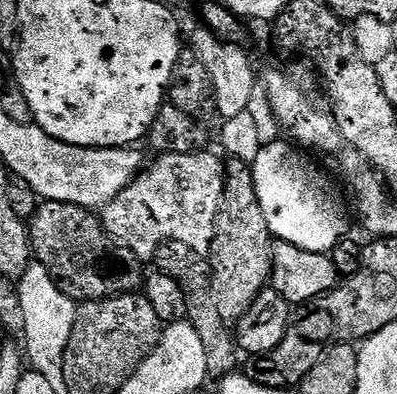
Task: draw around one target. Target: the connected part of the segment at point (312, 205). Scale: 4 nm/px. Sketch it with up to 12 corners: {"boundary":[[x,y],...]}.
{"boundary":[[296,145],[251,164],[274,239],[329,254],[345,214],[325,210],[324,172]]}

